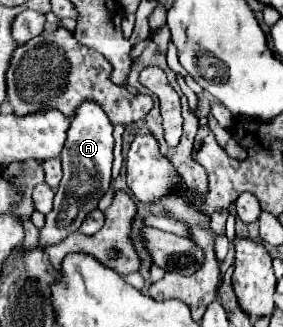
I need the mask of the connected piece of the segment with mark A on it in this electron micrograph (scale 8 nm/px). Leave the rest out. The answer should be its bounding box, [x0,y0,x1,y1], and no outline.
[40,101,112,245]

